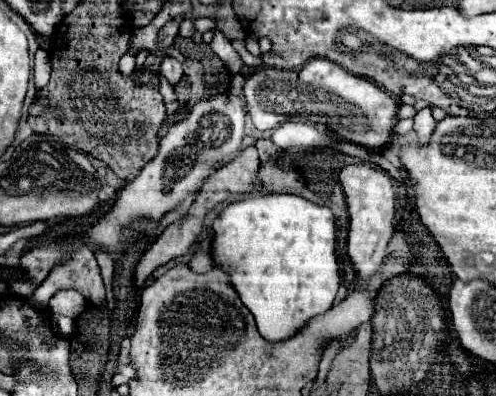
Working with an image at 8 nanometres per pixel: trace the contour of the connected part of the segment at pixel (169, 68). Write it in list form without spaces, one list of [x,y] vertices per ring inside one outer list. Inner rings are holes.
[[[168,57],[168,59],[162,61],[162,69],[160,69],[160,73],[166,77],[166,81],[168,81],[170,85],[178,85],[180,79],[182,79],[182,75],[184,75],[182,65],[180,65],[174,57]]]

